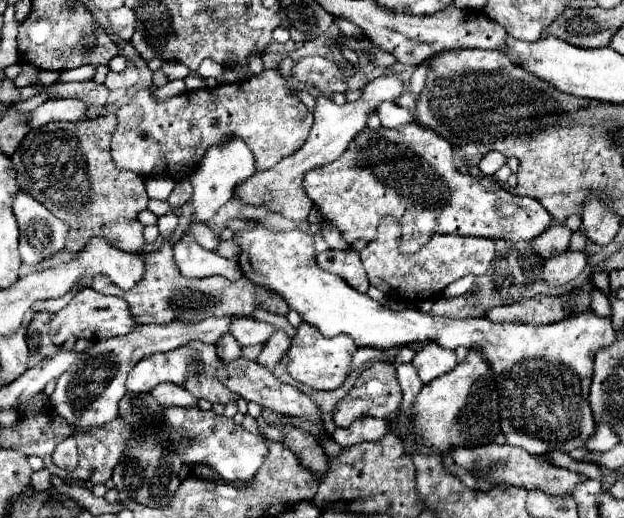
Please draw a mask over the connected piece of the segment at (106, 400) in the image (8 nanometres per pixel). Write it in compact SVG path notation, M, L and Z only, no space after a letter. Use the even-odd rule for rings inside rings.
M208 317L206 321L196 323L174 321L170 325L138 325L138 329L134 329L134 333L128 333L126 337L112 337L92 343L82 351L82 361L70 365L70 369L62 373L62 377L58 377L58 385L50 395L50 403L56 413L70 423L72 429L102 427L118 415L118 401L126 395L126 377L138 361L152 353L176 349L194 339L216 343L222 335L230 333L230 325L234 319L236 317Z

